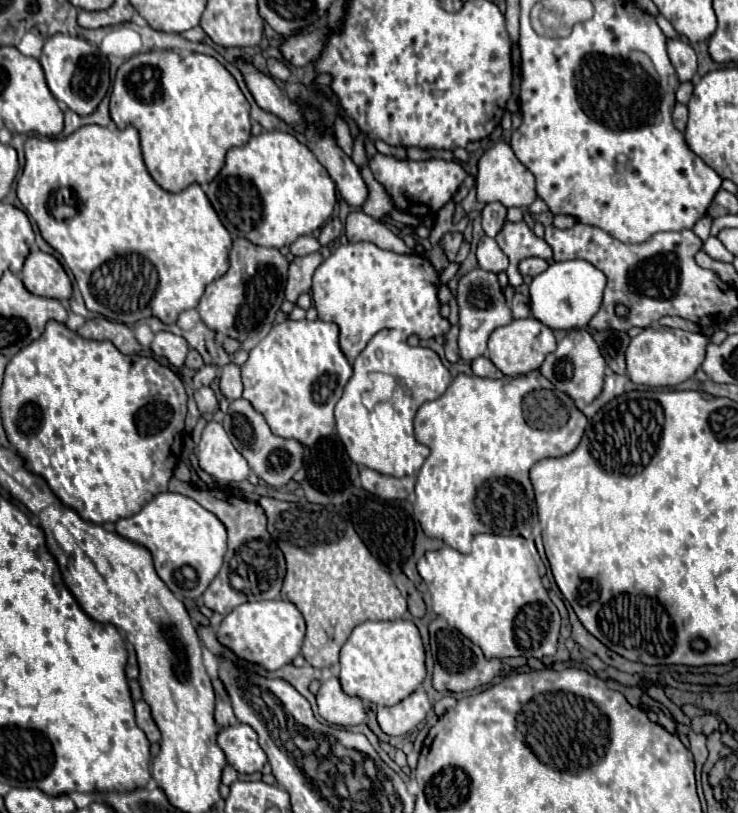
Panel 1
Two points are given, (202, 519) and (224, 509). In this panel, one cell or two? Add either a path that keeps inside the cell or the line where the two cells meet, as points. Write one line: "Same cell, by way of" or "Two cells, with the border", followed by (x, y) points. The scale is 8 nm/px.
Two cells, with the border (168, 490), (192, 497), (205, 509), (214, 513), (225, 525), (228, 533), (228, 549), (219, 571)

